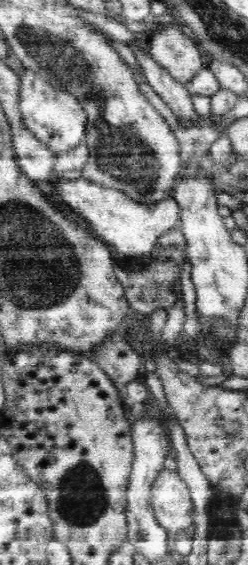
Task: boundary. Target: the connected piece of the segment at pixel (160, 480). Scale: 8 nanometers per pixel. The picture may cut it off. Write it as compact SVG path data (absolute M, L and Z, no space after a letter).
M164 468L151 487L151 506L155 518L167 534L177 534L193 522L194 504L186 482Z

